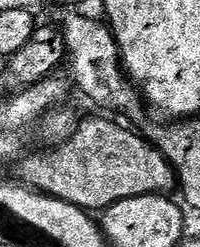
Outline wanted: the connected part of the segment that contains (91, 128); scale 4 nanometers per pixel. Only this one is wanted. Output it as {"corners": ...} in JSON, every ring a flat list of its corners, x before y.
{"corners":[[94,116,91,120,77,121,76,127,65,140,46,146,43,152,27,151,17,161,17,179,25,184,27,188,33,188,35,192,43,192,46,196,55,196,69,204,75,204,77,208,87,210,105,210,112,207,116,202,124,202,128,198,137,196,152,196,155,194,169,193,170,187,175,187,176,173,174,168,164,158,159,148,154,147,145,135,129,132,117,124,114,118,101,120]]}

